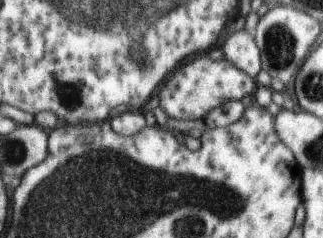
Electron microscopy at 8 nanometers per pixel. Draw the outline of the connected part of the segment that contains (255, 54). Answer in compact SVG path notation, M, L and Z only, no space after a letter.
M245 29L236 31L221 45L223 59L232 61L233 65L239 65L250 76L258 76L262 70L262 52L256 44L254 35Z

